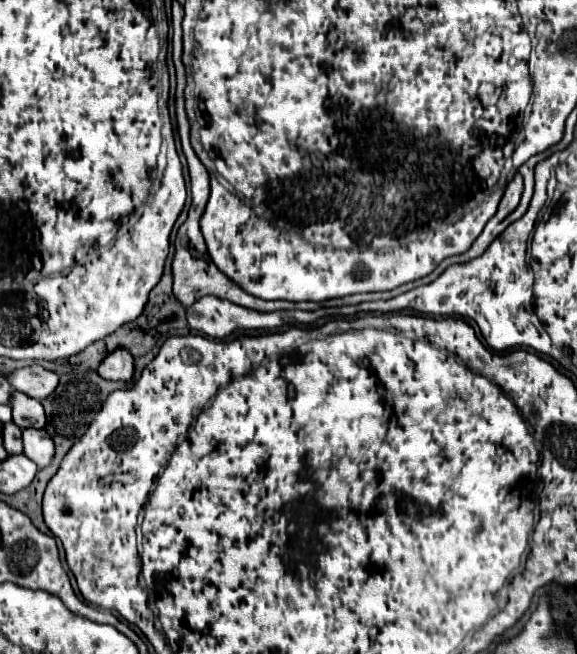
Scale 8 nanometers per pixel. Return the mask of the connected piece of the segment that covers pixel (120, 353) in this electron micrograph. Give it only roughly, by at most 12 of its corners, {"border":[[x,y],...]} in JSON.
{"border":[[116,349],[98,373],[108,381],[130,381],[134,357]]}

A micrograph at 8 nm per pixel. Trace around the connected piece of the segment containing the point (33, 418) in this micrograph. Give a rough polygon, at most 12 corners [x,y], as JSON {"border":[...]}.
{"border":[[12,395],[12,415],[20,429],[44,429],[42,403]]}

